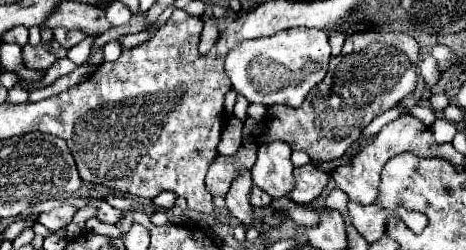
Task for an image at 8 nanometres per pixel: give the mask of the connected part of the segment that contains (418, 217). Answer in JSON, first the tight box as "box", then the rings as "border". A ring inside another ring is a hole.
{"box":[395,207,427,233],"border":[[[397,207],[395,215],[413,231],[413,233],[421,233],[427,225],[427,215],[419,213],[419,211],[409,211],[405,207]]]}

